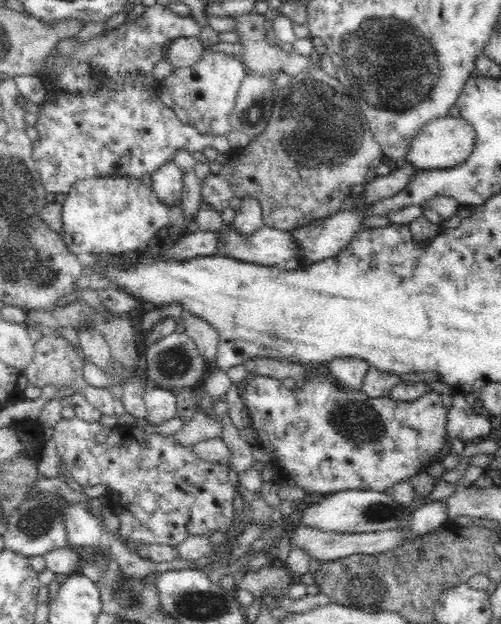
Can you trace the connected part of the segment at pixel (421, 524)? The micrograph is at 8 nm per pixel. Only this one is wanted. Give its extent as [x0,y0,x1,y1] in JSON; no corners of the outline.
[409,500,449,535]

